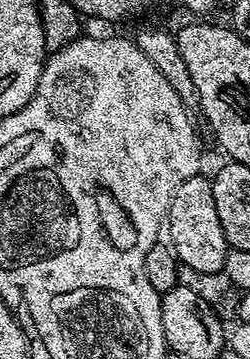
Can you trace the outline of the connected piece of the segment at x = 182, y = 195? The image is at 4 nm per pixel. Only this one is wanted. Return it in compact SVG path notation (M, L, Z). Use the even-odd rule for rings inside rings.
M198 173L179 189L175 189L175 197L169 206L167 216L167 242L177 254L177 261L182 267L199 269L199 273L219 273L225 270L225 254L230 251L225 240L223 225L219 225L219 213L215 209L215 193L213 184L204 174Z

